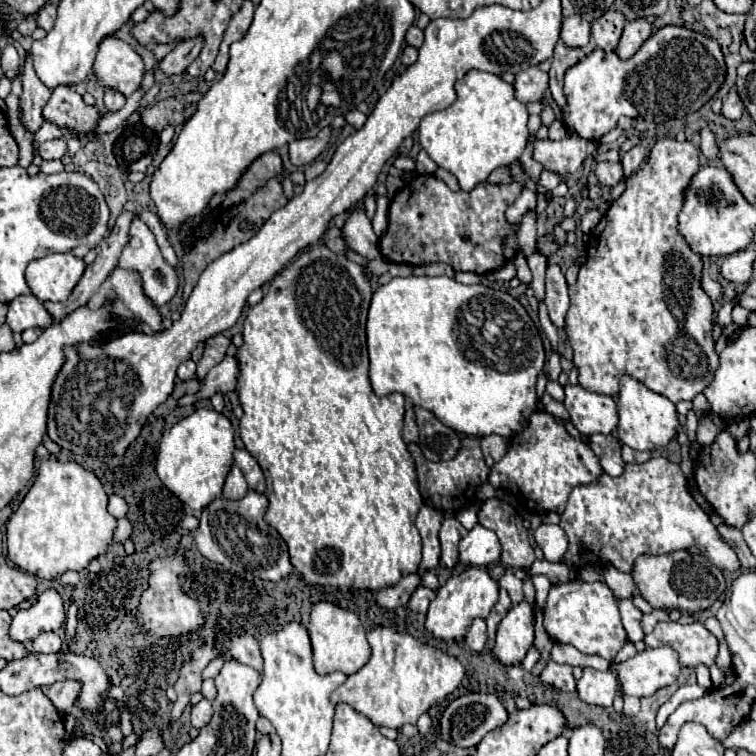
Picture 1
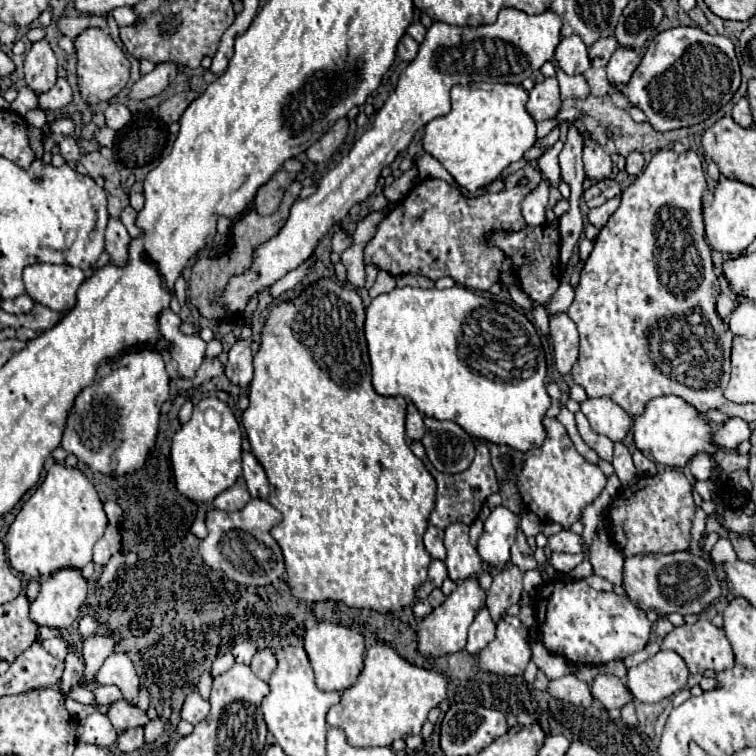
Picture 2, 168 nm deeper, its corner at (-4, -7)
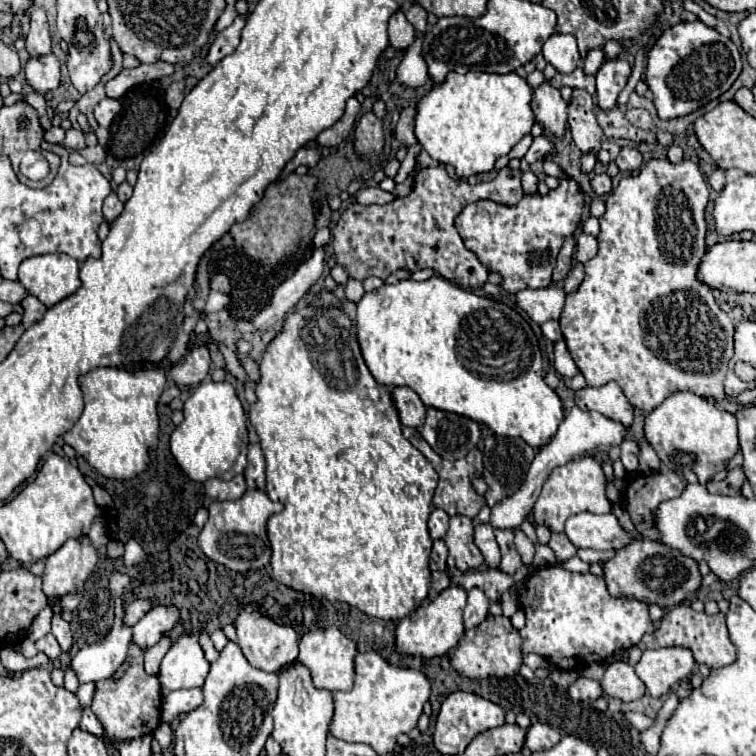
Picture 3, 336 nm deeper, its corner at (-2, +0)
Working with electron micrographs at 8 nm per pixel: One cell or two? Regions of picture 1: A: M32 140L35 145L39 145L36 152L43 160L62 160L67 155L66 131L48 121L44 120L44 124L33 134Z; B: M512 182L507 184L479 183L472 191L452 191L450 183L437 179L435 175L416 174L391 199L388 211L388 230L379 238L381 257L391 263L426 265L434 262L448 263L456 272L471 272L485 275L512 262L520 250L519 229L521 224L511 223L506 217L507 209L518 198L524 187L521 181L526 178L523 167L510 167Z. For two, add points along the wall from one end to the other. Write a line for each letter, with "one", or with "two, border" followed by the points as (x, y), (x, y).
A: two, border (65, 136), (45, 140), (38, 144)
B: one

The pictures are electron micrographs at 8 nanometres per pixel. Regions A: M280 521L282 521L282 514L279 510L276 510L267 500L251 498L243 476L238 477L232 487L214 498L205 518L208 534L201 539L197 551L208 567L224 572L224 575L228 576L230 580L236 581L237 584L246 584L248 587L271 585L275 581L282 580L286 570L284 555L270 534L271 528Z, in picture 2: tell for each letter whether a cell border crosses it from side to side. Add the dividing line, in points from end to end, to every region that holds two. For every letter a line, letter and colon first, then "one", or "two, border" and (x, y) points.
A: two, border (251, 498), (235, 511), (224, 511), (211, 506)

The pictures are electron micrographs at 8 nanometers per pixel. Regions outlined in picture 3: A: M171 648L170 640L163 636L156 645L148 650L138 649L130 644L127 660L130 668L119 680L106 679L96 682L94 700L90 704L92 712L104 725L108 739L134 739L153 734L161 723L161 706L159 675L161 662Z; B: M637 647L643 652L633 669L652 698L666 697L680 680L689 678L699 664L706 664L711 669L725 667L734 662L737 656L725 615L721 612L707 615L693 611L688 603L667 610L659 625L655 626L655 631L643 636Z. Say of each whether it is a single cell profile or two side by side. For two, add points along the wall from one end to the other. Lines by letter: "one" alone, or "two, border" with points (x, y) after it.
A: two, border (145, 650), (142, 655), (143, 669), (148, 674), (156, 676)
B: two, border (643, 652), (646, 649), (681, 646), (689, 650), (696, 665)

